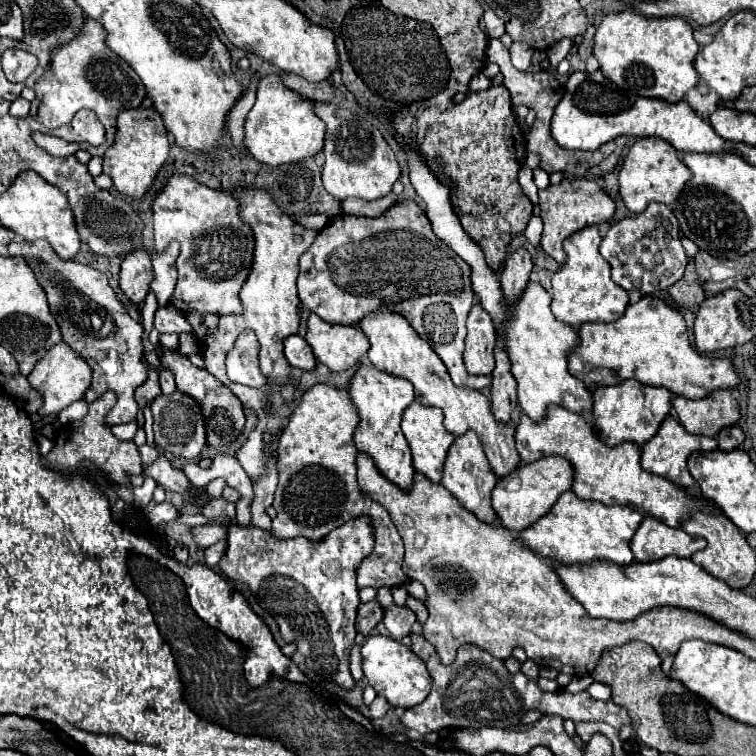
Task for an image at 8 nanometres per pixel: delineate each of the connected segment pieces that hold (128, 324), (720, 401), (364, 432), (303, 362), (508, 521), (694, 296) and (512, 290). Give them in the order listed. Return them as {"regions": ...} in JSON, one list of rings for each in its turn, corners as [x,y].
{"regions":[[[[38,239],[38,241],[12,241],[8,245],[8,253],[10,255],[22,255],[28,265],[32,267],[32,271],[36,273],[36,279],[40,281],[40,285],[44,287],[46,295],[48,295],[48,303],[50,303],[50,309],[64,333],[64,341],[70,343],[86,361],[88,365],[92,367],[92,385],[88,389],[88,393],[84,395],[84,399],[88,403],[92,403],[94,399],[98,399],[102,393],[106,391],[116,391],[118,395],[118,403],[114,405],[114,409],[106,415],[106,423],[108,425],[120,425],[120,423],[130,423],[136,419],[138,415],[138,403],[134,399],[134,391],[138,385],[142,385],[146,379],[148,379],[148,367],[146,363],[142,361],[144,357],[144,345],[142,345],[142,333],[144,333],[144,327],[140,321],[132,319],[128,315],[128,311],[124,309],[124,305],[118,301],[116,293],[112,291],[112,287],[108,285],[108,277],[102,273],[102,271],[96,271],[88,265],[82,265],[82,263],[76,263],[76,261],[64,261],[56,255],[56,251],[52,249],[52,245],[44,239]]],[[[728,389],[714,391],[710,393],[710,397],[704,397],[698,401],[676,397],[672,405],[678,413],[680,423],[690,433],[696,433],[696,435],[716,437],[720,429],[732,427],[740,419],[738,403]]],[[[362,365],[358,369],[358,373],[354,375],[352,383],[348,385],[348,391],[350,391],[350,397],[352,397],[358,413],[360,413],[360,423],[354,433],[356,449],[370,455],[376,469],[388,481],[392,481],[396,487],[400,487],[402,491],[412,489],[416,471],[412,467],[410,447],[406,443],[406,437],[402,435],[402,429],[400,429],[402,413],[414,401],[412,383],[406,379],[400,379],[400,377],[392,377],[392,375],[376,369],[374,365]]],[[[292,335],[284,341],[286,359],[292,367],[298,367],[302,371],[312,371],[316,367],[316,357],[312,353],[312,347],[306,343],[306,339]]],[[[560,455],[542,457],[534,463],[518,467],[506,479],[500,479],[492,491],[492,507],[498,513],[498,523],[512,531],[522,531],[550,511],[558,497],[574,483],[574,469],[568,459]]],[[[690,261],[686,267],[686,273],[680,281],[676,281],[668,293],[672,295],[672,299],[678,305],[686,305],[690,309],[694,309],[696,305],[700,305],[704,301],[704,291],[700,287],[700,283],[696,281],[696,271],[694,271],[694,263]]],[[[518,249],[514,255],[506,259],[506,267],[500,275],[500,285],[502,285],[502,293],[508,305],[514,305],[516,299],[524,293],[532,267],[534,265],[526,249]]]]}

